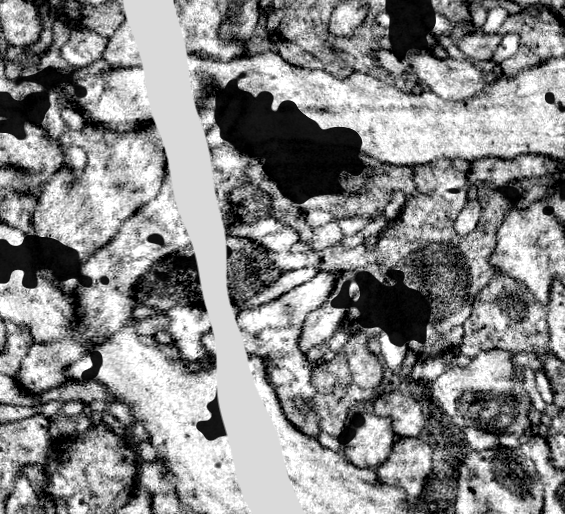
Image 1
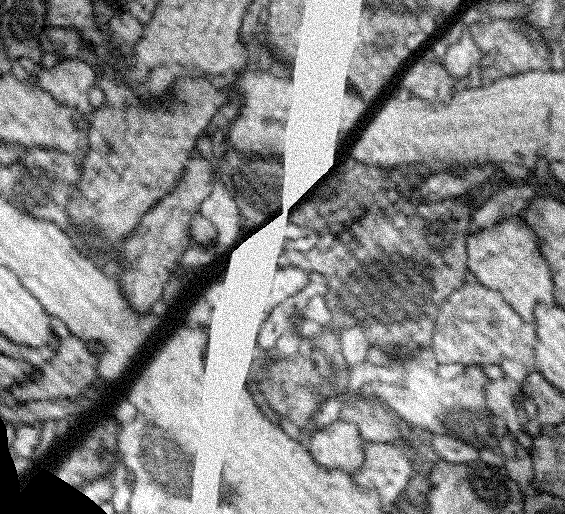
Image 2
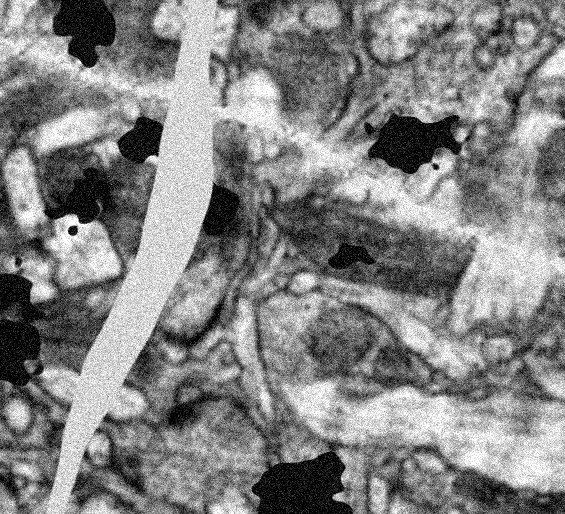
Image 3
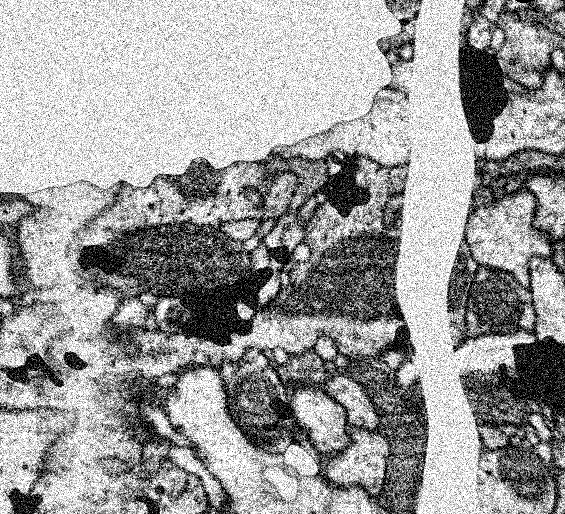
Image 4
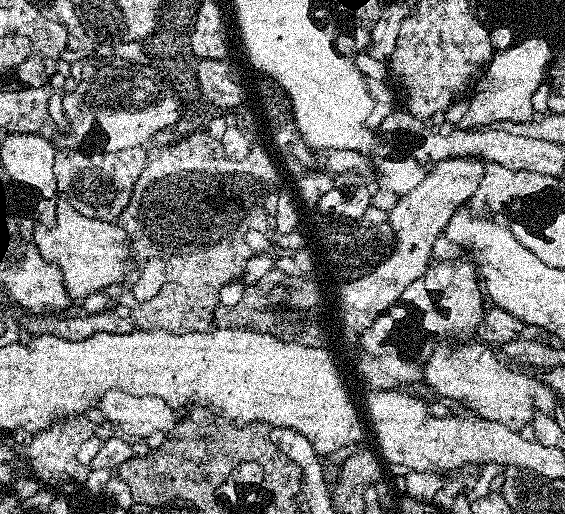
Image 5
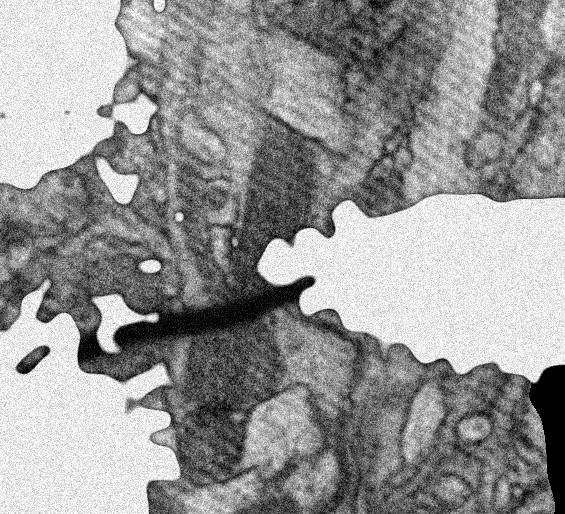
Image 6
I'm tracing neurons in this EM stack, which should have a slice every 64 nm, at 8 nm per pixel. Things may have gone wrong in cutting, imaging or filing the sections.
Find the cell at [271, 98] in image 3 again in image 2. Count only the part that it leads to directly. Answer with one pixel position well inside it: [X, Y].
[339, 449]

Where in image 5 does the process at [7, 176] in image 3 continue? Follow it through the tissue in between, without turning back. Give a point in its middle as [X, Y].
[28, 157]

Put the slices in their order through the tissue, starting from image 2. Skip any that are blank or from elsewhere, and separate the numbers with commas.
2, 1, 5, 4, 6, 3

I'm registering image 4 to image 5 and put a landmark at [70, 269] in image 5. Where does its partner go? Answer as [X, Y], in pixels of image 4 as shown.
[530, 221]

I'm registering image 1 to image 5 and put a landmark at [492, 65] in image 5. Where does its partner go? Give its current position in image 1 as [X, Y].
[37, 469]

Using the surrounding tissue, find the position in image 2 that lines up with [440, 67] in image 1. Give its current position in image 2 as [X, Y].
[430, 74]

